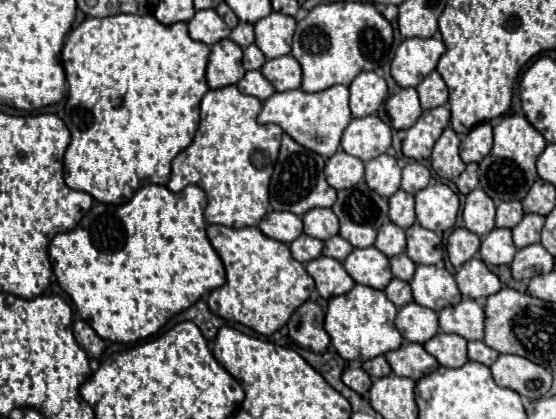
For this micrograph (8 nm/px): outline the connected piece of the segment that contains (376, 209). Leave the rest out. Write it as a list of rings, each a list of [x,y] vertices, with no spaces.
[[[364,181],[352,189],[338,191],[338,199],[332,205],[332,211],[340,219],[340,235],[352,243],[352,247],[370,247],[384,223],[388,223],[388,201],[374,193]]]

